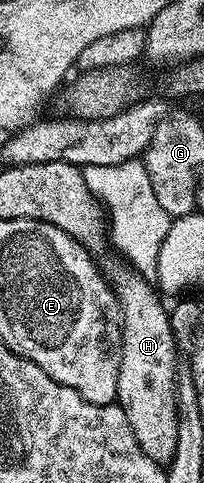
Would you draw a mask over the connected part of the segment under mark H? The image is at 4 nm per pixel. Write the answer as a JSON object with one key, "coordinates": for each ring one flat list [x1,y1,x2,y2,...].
{"coordinates":[[118,260,104,264,104,275,110,281,114,296,122,308,122,353,117,403,121,404,124,414,128,414,128,422,132,426,132,434,136,434,136,442,140,442,140,450,144,450,144,454,148,454,148,458,157,464,166,466,176,454,178,376,174,367,178,360,180,364,180,356,176,351,167,305,162,305,163,297,149,279,135,271,129,263]]}

